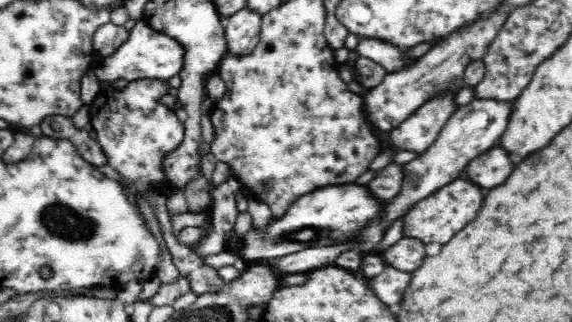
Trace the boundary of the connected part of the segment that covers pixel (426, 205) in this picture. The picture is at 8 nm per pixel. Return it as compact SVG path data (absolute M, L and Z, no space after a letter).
M464 175L452 180L447 186L439 188L426 196L422 201L415 203L404 216L403 236L415 237L425 244L439 242L447 244L455 232L465 228L479 212L483 202L481 187L467 180Z

